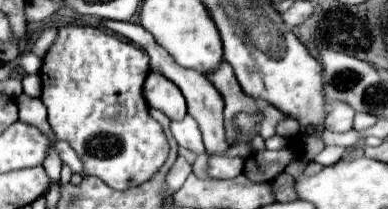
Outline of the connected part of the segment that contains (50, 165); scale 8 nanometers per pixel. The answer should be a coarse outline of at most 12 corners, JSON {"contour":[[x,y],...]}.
{"contour":[[51,149],[43,163],[51,183],[59,181],[61,161]]}

